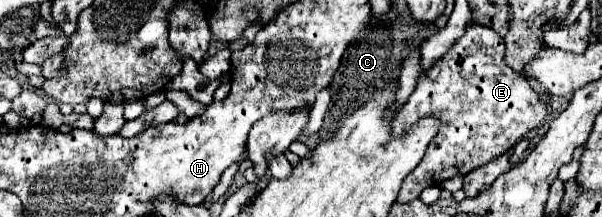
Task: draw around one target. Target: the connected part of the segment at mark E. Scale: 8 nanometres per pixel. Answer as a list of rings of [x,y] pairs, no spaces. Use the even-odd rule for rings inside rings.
[[[469,23],[465,35],[457,39],[451,51],[445,53],[417,81],[413,95],[397,111],[395,121],[391,123],[391,133],[395,137],[403,137],[405,129],[411,129],[423,117],[435,117],[441,121],[441,125],[439,125],[439,133],[431,139],[423,161],[405,177],[397,201],[405,201],[405,199],[413,201],[429,185],[439,185],[441,181],[453,179],[457,175],[467,175],[475,167],[487,165],[489,161],[507,153],[525,133],[535,129],[545,119],[547,111],[545,111],[545,105],[539,103],[539,95],[533,91],[533,87],[525,79],[519,79],[519,75],[503,63],[503,51],[505,51],[503,39],[495,31],[477,23]]]

